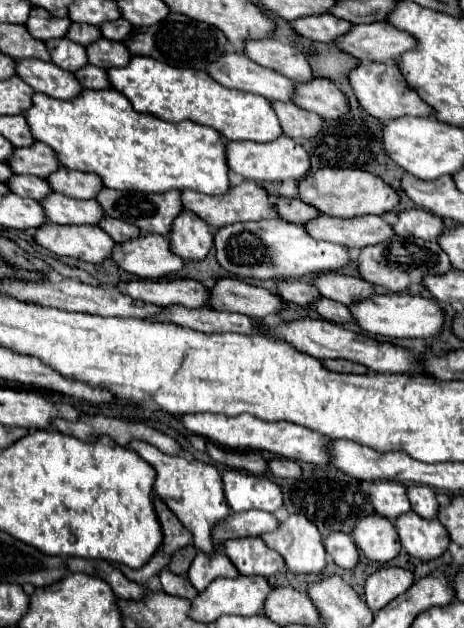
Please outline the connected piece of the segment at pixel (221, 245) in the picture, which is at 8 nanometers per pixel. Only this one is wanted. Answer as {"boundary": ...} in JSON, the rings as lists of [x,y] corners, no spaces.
{"boundary":[[[280,218],[264,222],[238,222],[222,226],[214,232],[214,248],[218,264],[238,278],[260,280],[312,280],[320,272],[332,272],[350,262],[346,248],[332,242],[314,240],[300,224],[292,224]]]}

